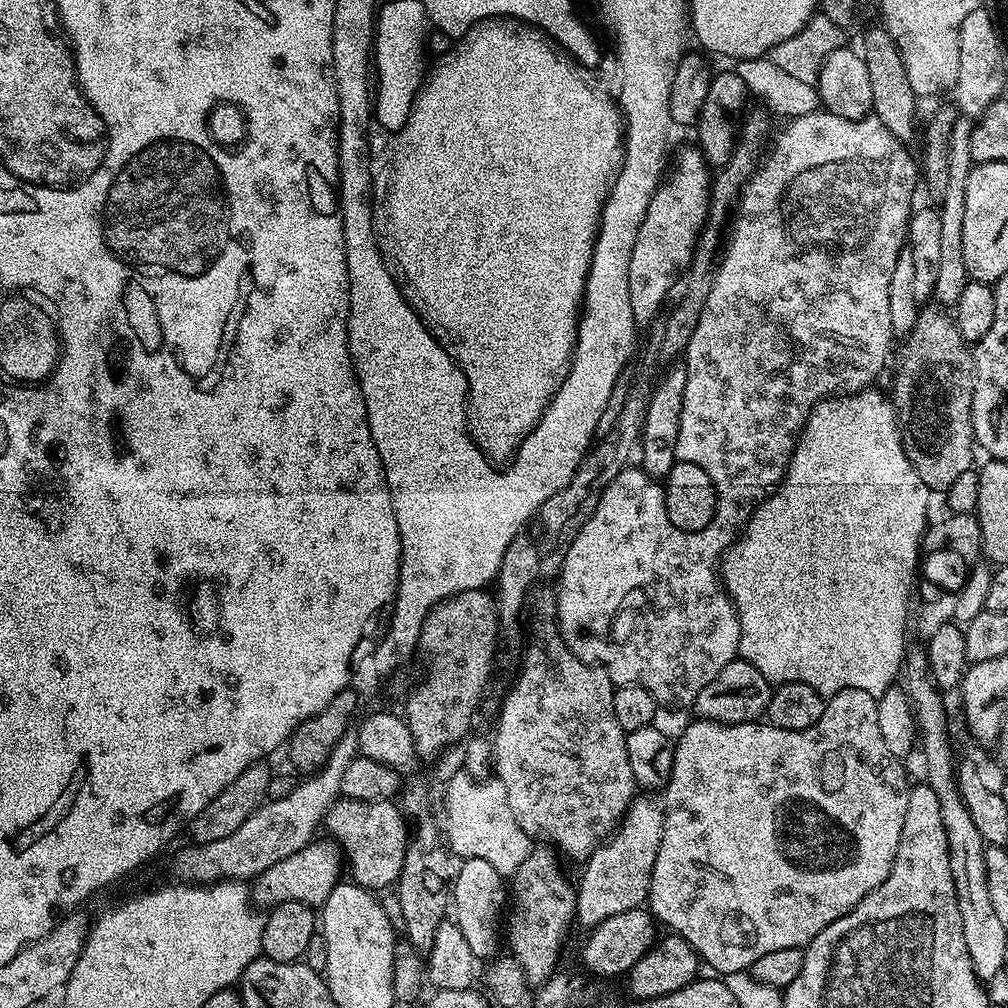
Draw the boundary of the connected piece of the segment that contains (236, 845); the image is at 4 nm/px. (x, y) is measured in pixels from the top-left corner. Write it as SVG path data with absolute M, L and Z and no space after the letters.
M350 730L338 742L324 767L313 771L309 780L301 779L286 798L269 799L238 830L234 830L230 838L186 849L176 860L176 872L180 875L177 877L189 884L214 884L221 880L252 882L270 870L270 866L290 858L290 854L298 854L298 850L317 839L316 831L321 831L328 811L341 799L342 778L357 755L358 736Z

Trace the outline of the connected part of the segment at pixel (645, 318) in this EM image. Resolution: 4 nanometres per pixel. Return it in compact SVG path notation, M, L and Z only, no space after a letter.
M699 147L682 149L676 156L676 169L672 173L670 172L667 173L666 179L650 198L646 218L642 218L642 227L638 229L638 239L634 241L634 251L630 253L630 271L628 273L630 306L633 307L635 322L640 328L651 324L675 282L677 285L679 276L692 261L692 251L695 250L700 232L704 228L708 217L708 203L712 198L714 172Z

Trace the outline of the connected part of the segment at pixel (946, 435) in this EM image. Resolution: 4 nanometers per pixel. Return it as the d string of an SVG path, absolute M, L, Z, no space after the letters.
M932 306L921 307L920 313L918 314L918 322L916 323L915 332L911 332L903 343L901 343L904 345L900 348L900 361L896 364L896 381L892 384L890 399L893 407L896 409L896 418L900 422L900 435L904 437L904 449L906 450L908 457L911 458L912 464L920 472L922 482L926 482L926 486L929 490L937 490L936 488L946 490L962 474L971 472L974 468L972 459L975 458L978 448L976 435L972 429L972 403L974 402L974 386L976 385L976 358L968 341L962 338L962 334L958 330L953 313L944 306L935 306L936 308L928 307Z

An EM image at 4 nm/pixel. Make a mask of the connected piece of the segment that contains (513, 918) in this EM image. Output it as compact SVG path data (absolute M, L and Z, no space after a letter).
M536 846L510 880L510 911L506 916L506 944L528 978L529 985L541 986L558 972L556 963L576 920L577 889L560 869L561 857L551 847Z

